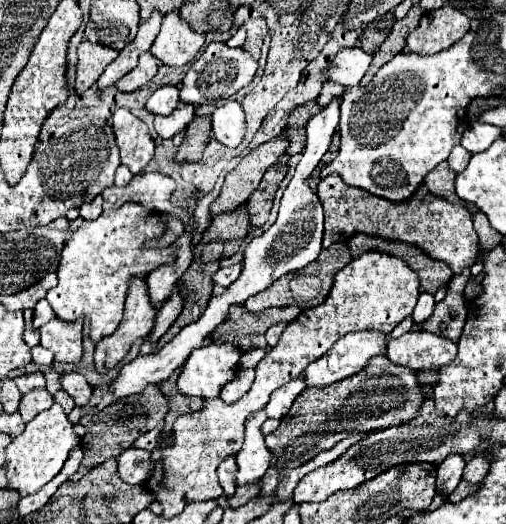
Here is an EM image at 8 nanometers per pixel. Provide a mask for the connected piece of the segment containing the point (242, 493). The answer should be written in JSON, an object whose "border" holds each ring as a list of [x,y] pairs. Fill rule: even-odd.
{"border":[[[259,482],[251,484],[251,486],[237,486],[233,496],[227,496],[227,504],[229,508],[239,508],[243,504],[247,504],[249,500],[253,500],[259,494]]]}

